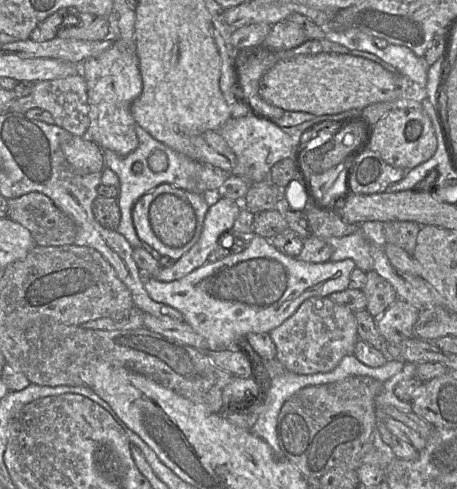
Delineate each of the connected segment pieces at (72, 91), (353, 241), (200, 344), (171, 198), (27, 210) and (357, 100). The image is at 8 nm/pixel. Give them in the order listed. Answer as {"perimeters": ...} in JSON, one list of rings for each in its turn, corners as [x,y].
{"perimeters":[[[[80,73],[65,78],[36,82],[31,93],[22,98],[16,98],[9,107],[10,112],[26,113],[33,108],[48,111],[54,123],[69,131],[74,136],[86,137],[90,120],[87,98],[87,84]]],[[[358,227],[358,231],[343,237],[330,237],[323,239],[333,248],[331,262],[345,259],[354,261],[356,268],[368,273],[373,270],[373,258],[370,253],[370,243]]],[[[145,313],[143,316],[143,327],[187,344],[200,351],[206,353],[213,352],[207,340],[196,333],[185,321],[178,321],[167,316],[157,317],[152,314]]],[[[161,194],[154,199],[149,221],[155,235],[170,248],[186,245],[196,229],[193,208],[172,194]]],[[[41,192],[8,199],[8,217],[29,230],[36,245],[74,244],[74,221]]],[[[326,52],[279,61],[262,77],[260,95],[266,102],[285,111],[316,116],[362,111],[374,103],[405,99],[405,91],[398,88],[394,75],[379,64],[360,56]]]]}

